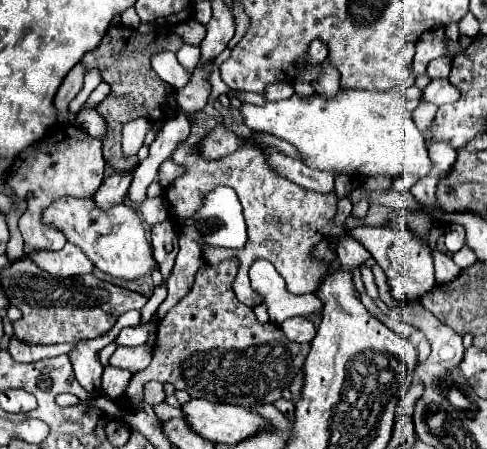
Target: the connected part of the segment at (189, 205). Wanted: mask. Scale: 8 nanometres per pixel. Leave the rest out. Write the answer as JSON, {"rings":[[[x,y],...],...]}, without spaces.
{"rings":[[[190,136],[172,154],[172,160],[184,168],[184,174],[178,176],[166,188],[166,198],[172,204],[172,206],[168,206],[170,220],[174,220],[176,226],[180,226],[180,222],[186,222],[188,218],[192,218],[194,210],[200,208],[202,196],[212,192],[214,188],[230,186],[238,194],[238,200],[244,208],[244,218],[248,224],[246,246],[240,250],[204,246],[204,260],[210,266],[216,266],[228,258],[236,258],[240,262],[240,270],[238,270],[238,276],[232,286],[240,302],[256,306],[256,292],[250,286],[248,270],[250,270],[252,262],[260,260],[260,258],[274,264],[274,268],[286,280],[286,286],[288,286],[288,290],[292,290],[292,294],[310,294],[318,288],[318,282],[328,272],[328,264],[314,262],[310,258],[310,252],[322,238],[338,236],[344,232],[344,228],[332,224],[332,218],[336,214],[336,204],[338,204],[336,194],[318,194],[312,190],[304,190],[302,186],[296,186],[294,182],[288,182],[288,178],[280,178],[280,174],[276,174],[276,170],[268,170],[268,162],[264,162],[264,154],[260,154],[260,150],[256,150],[256,146],[248,146],[248,144],[220,160],[204,160],[202,176],[208,182],[194,182],[194,136]]]}

